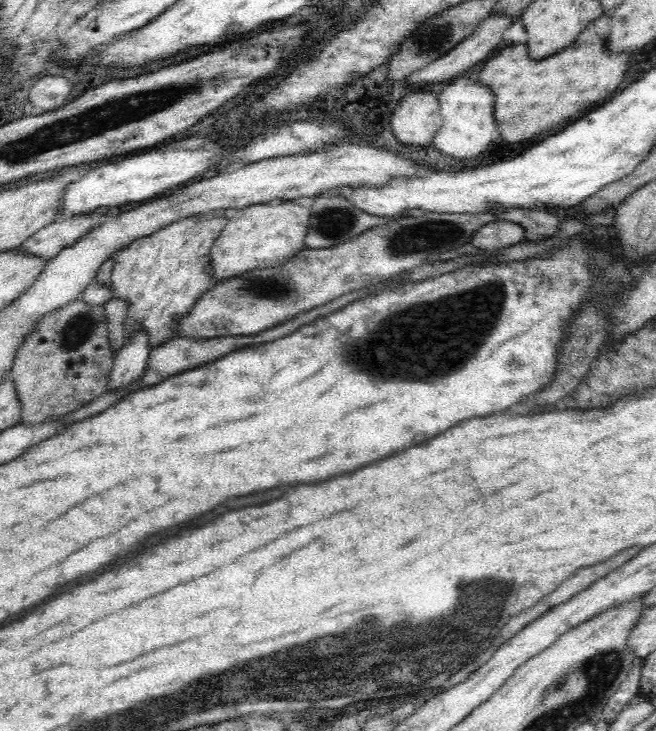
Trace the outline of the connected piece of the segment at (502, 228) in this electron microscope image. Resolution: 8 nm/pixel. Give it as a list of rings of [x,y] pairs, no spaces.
[[[497,219],[484,224],[480,230],[474,232],[472,243],[476,248],[494,251],[516,243],[521,243],[525,238],[525,230],[522,225]]]

